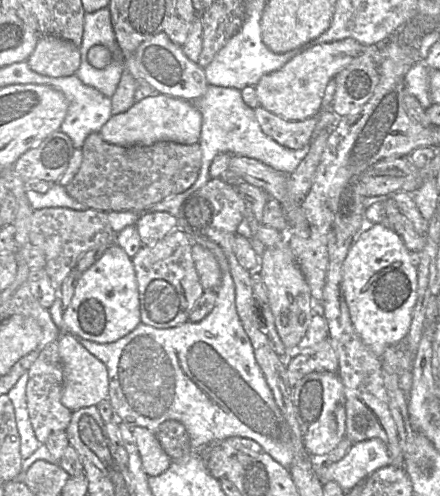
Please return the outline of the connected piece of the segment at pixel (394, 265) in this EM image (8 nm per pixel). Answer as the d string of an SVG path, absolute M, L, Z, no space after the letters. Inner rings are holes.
M387 223L367 224L350 246L342 266L342 291L353 327L362 342L381 358L385 349L403 342L417 301L414 255Z

